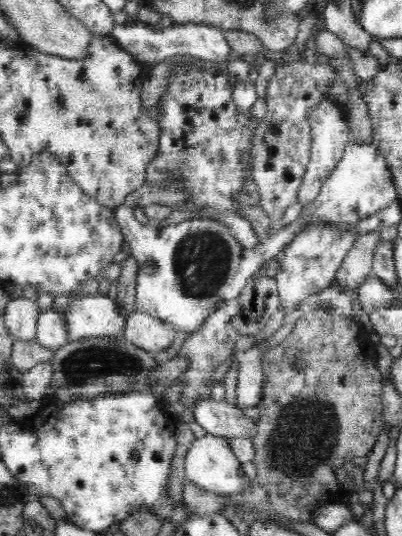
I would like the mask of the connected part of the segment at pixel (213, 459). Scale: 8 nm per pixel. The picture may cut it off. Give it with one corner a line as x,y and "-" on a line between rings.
206,434
196,438
185,456
185,477
206,491
213,491
220,495
230,495
246,491
252,483
242,471
242,462
235,458
231,450
231,440
227,436

